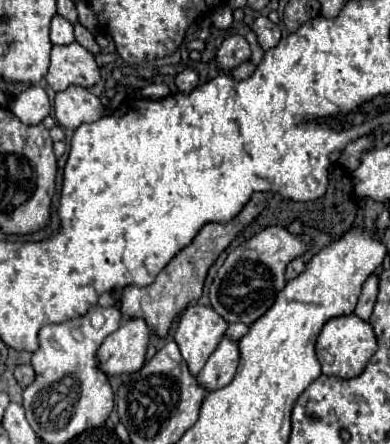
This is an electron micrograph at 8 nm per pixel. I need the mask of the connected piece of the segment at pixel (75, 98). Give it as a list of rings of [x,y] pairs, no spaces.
[[[73,85],[55,95],[55,117],[61,127],[77,129],[83,123],[99,121],[105,115],[103,103],[85,87]]]

